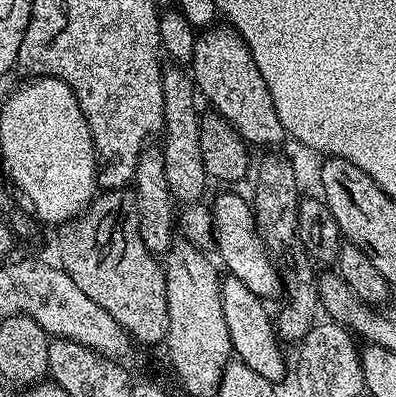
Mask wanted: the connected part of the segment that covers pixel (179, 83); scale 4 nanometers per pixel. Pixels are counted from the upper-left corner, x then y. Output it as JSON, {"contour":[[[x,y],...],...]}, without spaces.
{"contour":[[[165,68],[162,72],[162,95],[164,96],[164,132],[162,134],[162,148],[164,150],[164,162],[166,163],[166,183],[170,183],[170,191],[177,202],[196,203],[201,200],[204,193],[204,181],[206,174],[202,163],[202,148],[199,147],[199,127],[201,114],[196,113],[196,101],[198,93],[194,88],[194,82],[183,68]]]}

